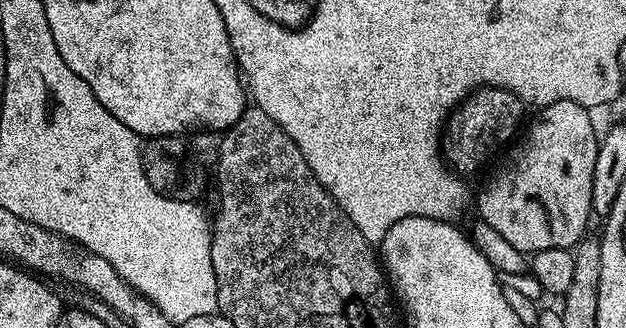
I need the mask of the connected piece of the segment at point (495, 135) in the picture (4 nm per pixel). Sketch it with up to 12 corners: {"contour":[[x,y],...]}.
{"contour":[[486,86],[452,111],[442,150],[469,176],[516,134],[525,103]]}

